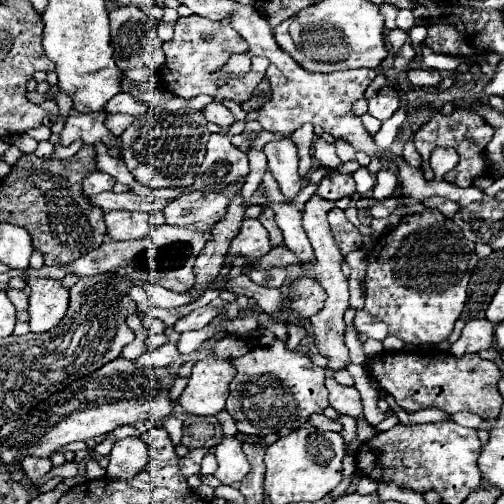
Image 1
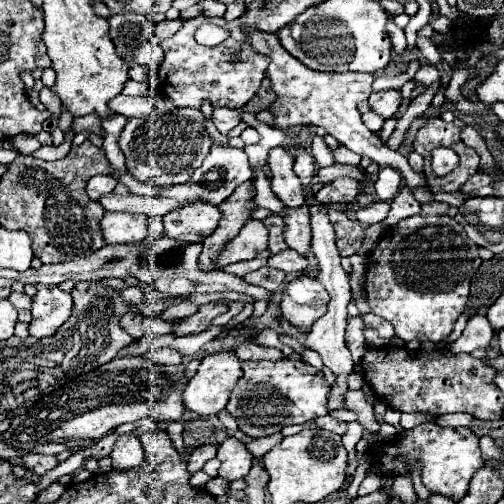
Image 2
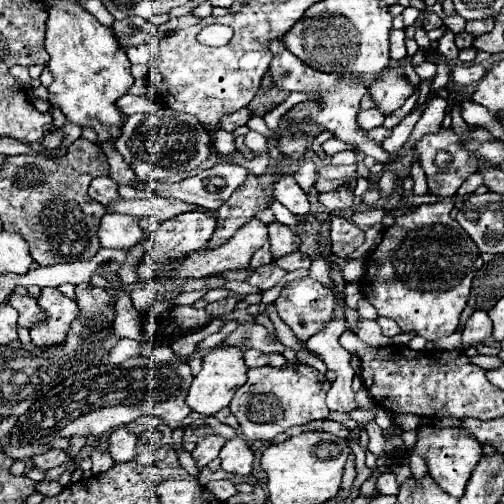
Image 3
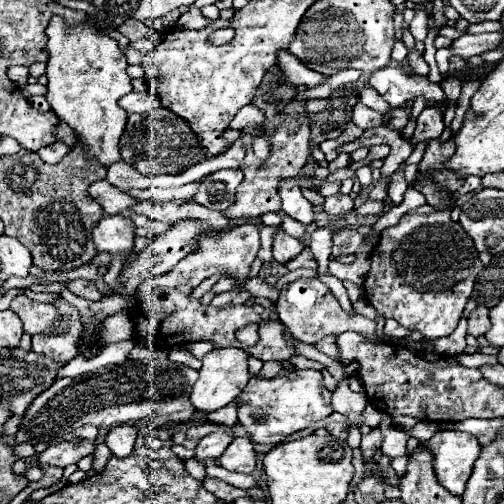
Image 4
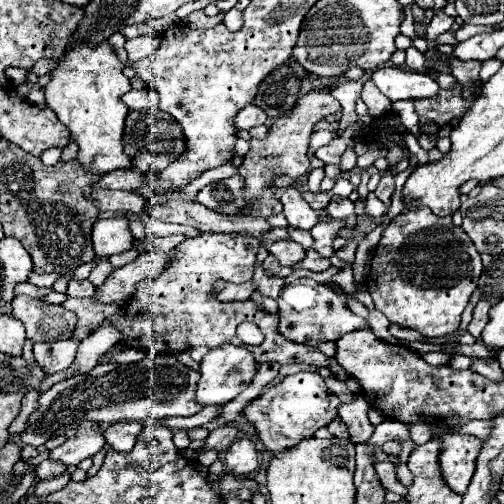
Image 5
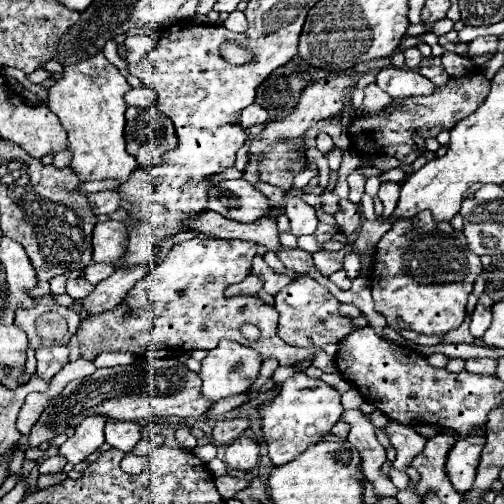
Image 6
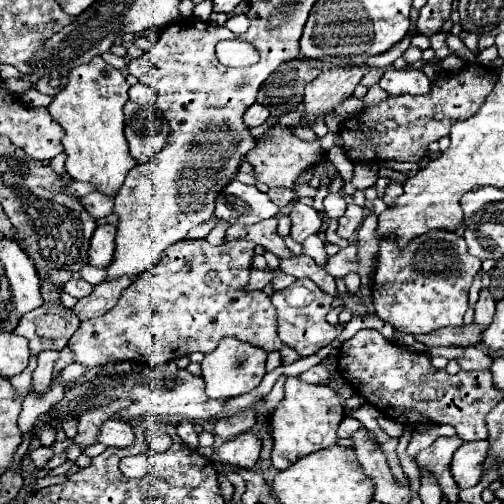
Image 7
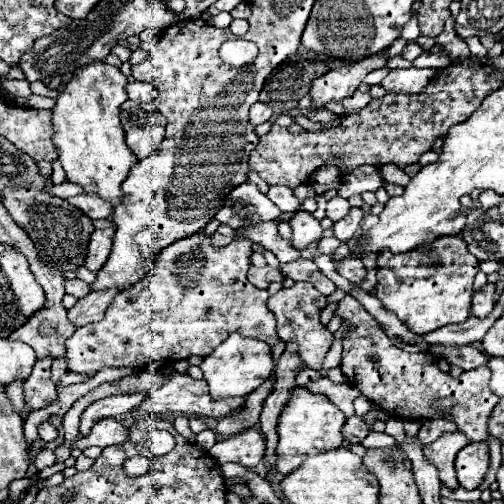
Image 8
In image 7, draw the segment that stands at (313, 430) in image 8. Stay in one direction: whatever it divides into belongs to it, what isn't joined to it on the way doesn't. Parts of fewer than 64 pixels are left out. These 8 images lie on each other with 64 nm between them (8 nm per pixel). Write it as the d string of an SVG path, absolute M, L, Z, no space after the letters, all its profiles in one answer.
M286 378L286 394L284 400L270 414L270 436L272 436L272 454L270 460L274 468L284 470L292 466L298 458L316 452L318 448L326 448L338 442L336 428L344 418L344 408L338 400L338 394L324 384L308 384L300 378Z

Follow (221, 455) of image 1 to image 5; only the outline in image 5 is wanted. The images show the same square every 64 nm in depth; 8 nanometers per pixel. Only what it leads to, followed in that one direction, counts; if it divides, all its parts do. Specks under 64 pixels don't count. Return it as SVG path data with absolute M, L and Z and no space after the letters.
M250 438L234 440L224 454L224 466L228 472L234 472L234 474L254 472L258 468L256 444Z

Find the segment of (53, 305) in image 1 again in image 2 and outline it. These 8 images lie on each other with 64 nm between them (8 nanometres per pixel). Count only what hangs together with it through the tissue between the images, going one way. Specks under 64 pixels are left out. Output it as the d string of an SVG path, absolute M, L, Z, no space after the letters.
M40 284L36 286L36 296L32 298L32 322L30 322L30 334L36 338L44 338L44 336L52 336L68 318L70 318L70 310L72 310L72 296L64 290L60 290L58 286L46 286Z

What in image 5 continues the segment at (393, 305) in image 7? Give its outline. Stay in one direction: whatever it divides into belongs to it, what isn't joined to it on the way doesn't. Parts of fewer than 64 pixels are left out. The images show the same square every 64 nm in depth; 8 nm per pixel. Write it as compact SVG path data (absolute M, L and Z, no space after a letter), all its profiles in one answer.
M412 208L384 228L366 286L374 308L390 322L418 330L426 338L442 338L458 330L460 314L478 284L480 272L480 254L468 234L452 224L452 218L438 218L430 208Z

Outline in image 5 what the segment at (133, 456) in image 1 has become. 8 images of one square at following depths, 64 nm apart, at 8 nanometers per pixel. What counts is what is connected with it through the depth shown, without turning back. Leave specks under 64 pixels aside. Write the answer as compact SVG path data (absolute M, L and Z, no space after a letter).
M118 422L118 424L112 424L108 426L108 430L104 432L104 438L106 438L106 444L110 444L112 450L116 452L130 452L134 448L134 442L136 442L136 436L140 432L140 424L138 422Z

